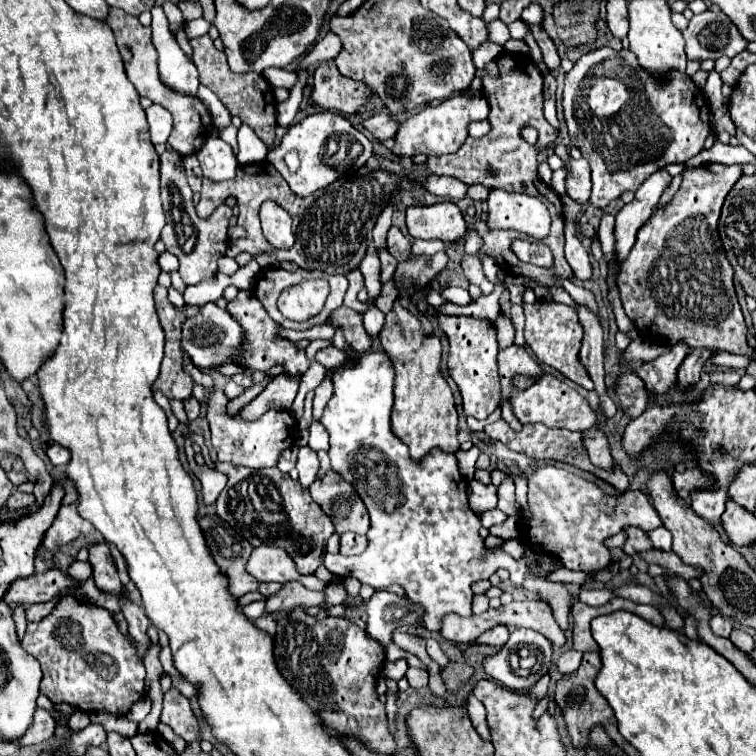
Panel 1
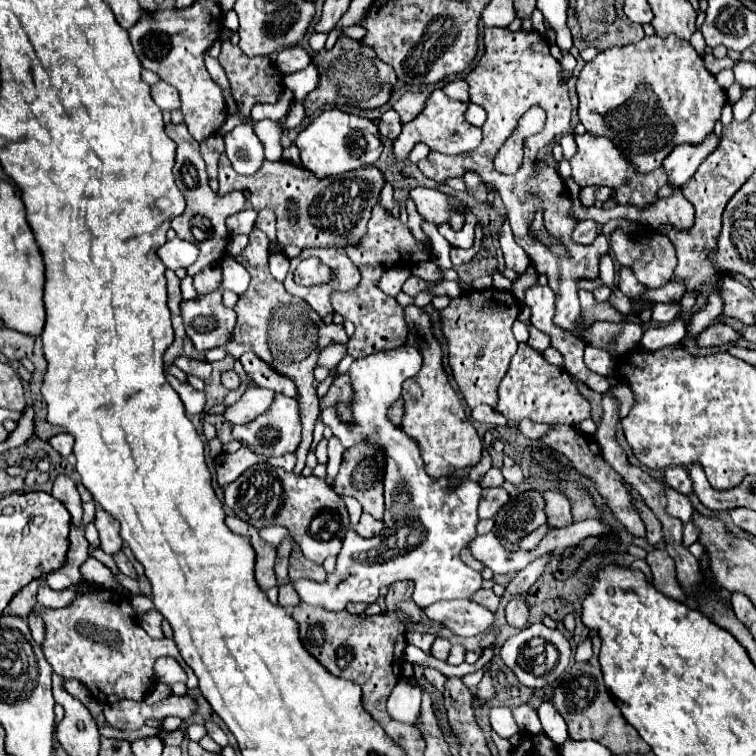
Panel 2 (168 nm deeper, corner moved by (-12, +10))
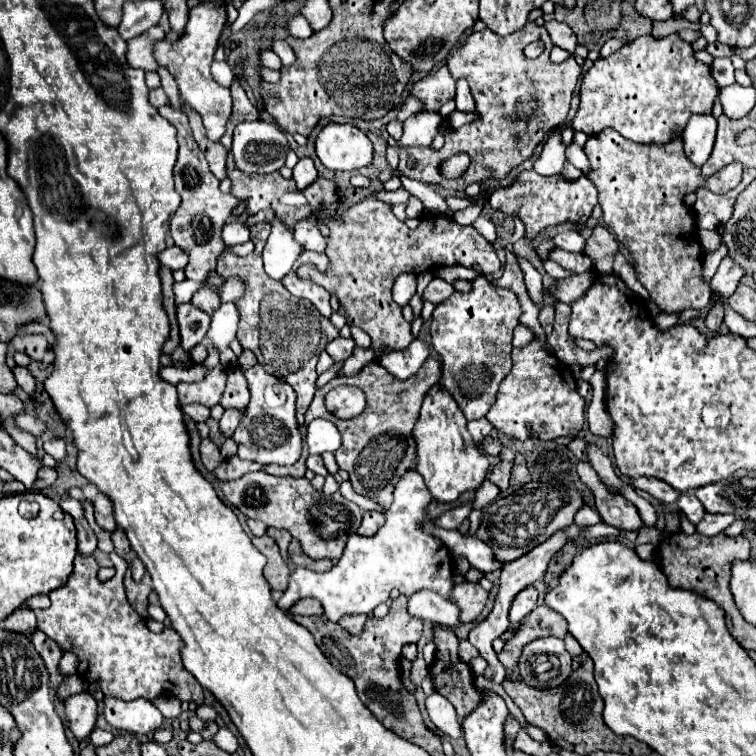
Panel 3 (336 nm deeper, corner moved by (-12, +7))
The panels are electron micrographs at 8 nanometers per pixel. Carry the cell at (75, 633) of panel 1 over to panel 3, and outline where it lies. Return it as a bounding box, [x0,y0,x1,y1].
[34,553,204,704]

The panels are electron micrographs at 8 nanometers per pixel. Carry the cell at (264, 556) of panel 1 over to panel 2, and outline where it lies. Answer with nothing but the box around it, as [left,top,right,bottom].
[260,525,290,549]

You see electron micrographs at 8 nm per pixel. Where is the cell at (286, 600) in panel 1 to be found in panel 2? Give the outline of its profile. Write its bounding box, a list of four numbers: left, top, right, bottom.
[290,545,326,581]

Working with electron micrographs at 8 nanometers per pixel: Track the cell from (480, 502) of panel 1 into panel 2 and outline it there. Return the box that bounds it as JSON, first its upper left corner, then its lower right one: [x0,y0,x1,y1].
[478,487,510,519]

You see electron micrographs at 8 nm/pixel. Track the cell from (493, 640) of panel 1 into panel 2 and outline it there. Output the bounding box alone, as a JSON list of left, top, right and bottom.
[506,597,528,629]

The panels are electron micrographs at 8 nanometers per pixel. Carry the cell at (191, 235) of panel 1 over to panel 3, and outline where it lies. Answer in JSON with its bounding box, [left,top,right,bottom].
[158,106,238,282]

